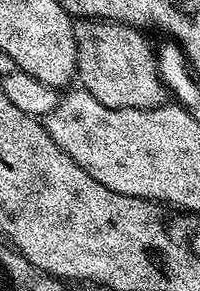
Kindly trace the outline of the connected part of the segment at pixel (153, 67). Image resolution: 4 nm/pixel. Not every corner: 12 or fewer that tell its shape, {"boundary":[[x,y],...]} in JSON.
{"boundary":[[75,19],[76,80],[109,108],[161,108],[155,45]]}

